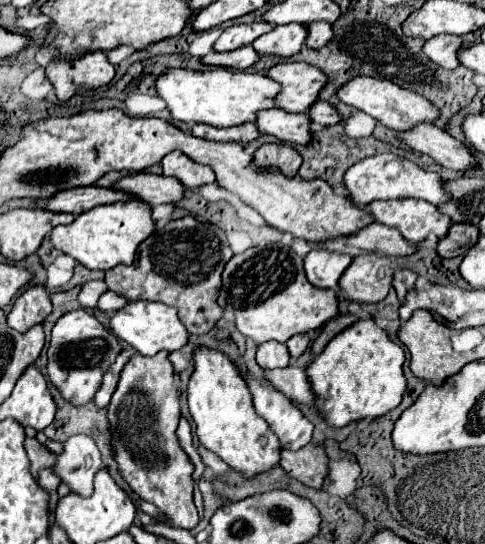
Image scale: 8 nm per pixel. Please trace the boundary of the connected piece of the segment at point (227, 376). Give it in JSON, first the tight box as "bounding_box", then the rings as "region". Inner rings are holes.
{"bounding_box":[188,348,280,476],"region":[[[194,348],[194,372],[188,382],[188,406],[196,422],[198,440],[216,452],[234,470],[252,476],[270,470],[280,460],[280,442],[266,428],[266,422],[254,412],[250,390],[236,362],[222,350]]]}

